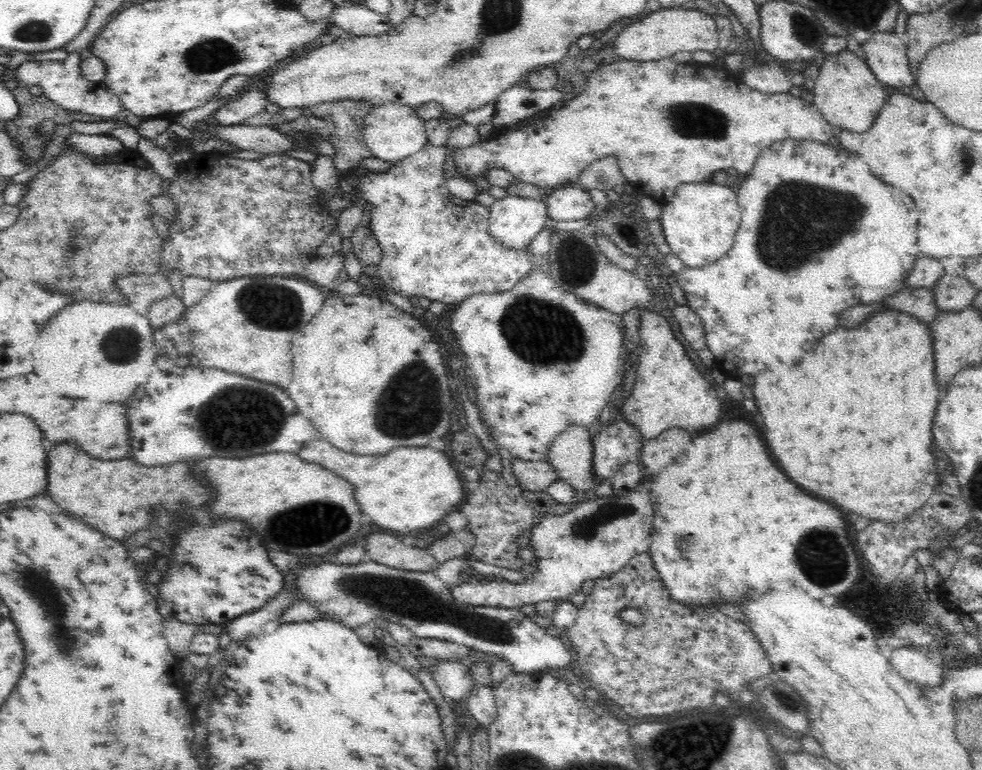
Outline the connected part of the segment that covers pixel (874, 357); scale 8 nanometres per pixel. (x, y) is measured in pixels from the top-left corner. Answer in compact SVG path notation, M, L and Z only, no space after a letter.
M886 310L882 314L872 316L868 322L864 322L858 328L852 328L852 330L836 328L826 338L822 338L822 342L818 342L818 346L814 346L814 350L810 350L798 366L792 366L792 368L780 366L778 370L768 370L764 374L758 374L754 378L752 390L754 390L754 400L758 404L758 412L764 418L764 438L766 438L766 444L768 444L772 456L776 458L780 468L786 472L786 476L792 482L800 484L806 492L812 492L824 500L830 500L832 504L836 504L842 510L856 512L856 514L870 518L870 520L900 522L906 520L910 514L914 514L918 508L922 508L939 485L939 480L936 480L939 474L930 446L932 446L932 422L934 422L936 406L938 406L943 392L936 380L933 343L931 326L913 318L910 314Z

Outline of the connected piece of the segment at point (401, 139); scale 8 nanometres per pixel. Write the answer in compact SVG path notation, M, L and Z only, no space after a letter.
M384 102L381 106L374 107L364 118L363 135L372 157L392 163L416 154L429 143L425 131L425 121L418 118L416 110L410 106L396 102Z

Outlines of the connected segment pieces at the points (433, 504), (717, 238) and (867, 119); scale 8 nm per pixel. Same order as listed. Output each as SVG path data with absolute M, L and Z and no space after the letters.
M326 440L306 443L297 455L306 462L324 466L354 486L356 500L374 524L394 532L410 533L429 528L442 516L456 510L464 488L450 459L443 451L428 448L398 448L386 456L356 456L332 446Z
M686 184L675 188L674 196L663 205L659 218L665 239L686 267L698 268L722 258L734 244L742 212L736 192L720 184Z
M844 50L830 54L819 69L813 86L814 105L822 116L832 125L852 132L868 132L874 124L878 112L887 102L890 90L885 87L871 71L864 55Z

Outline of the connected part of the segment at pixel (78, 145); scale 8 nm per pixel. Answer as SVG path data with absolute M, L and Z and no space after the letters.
M72 133L65 144L72 151L82 151L95 157L110 156L125 150L123 144L112 135Z

